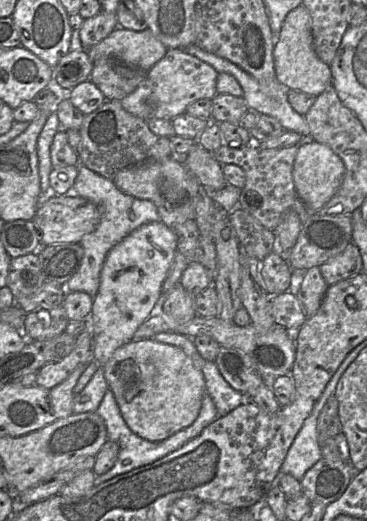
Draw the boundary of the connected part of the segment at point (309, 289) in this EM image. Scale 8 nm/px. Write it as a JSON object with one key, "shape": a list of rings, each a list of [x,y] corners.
{"shape":[[[312,267],[306,271],[292,270],[292,285],[288,291],[296,295],[306,319],[317,312],[327,289],[328,284],[322,277],[319,267]]]}

